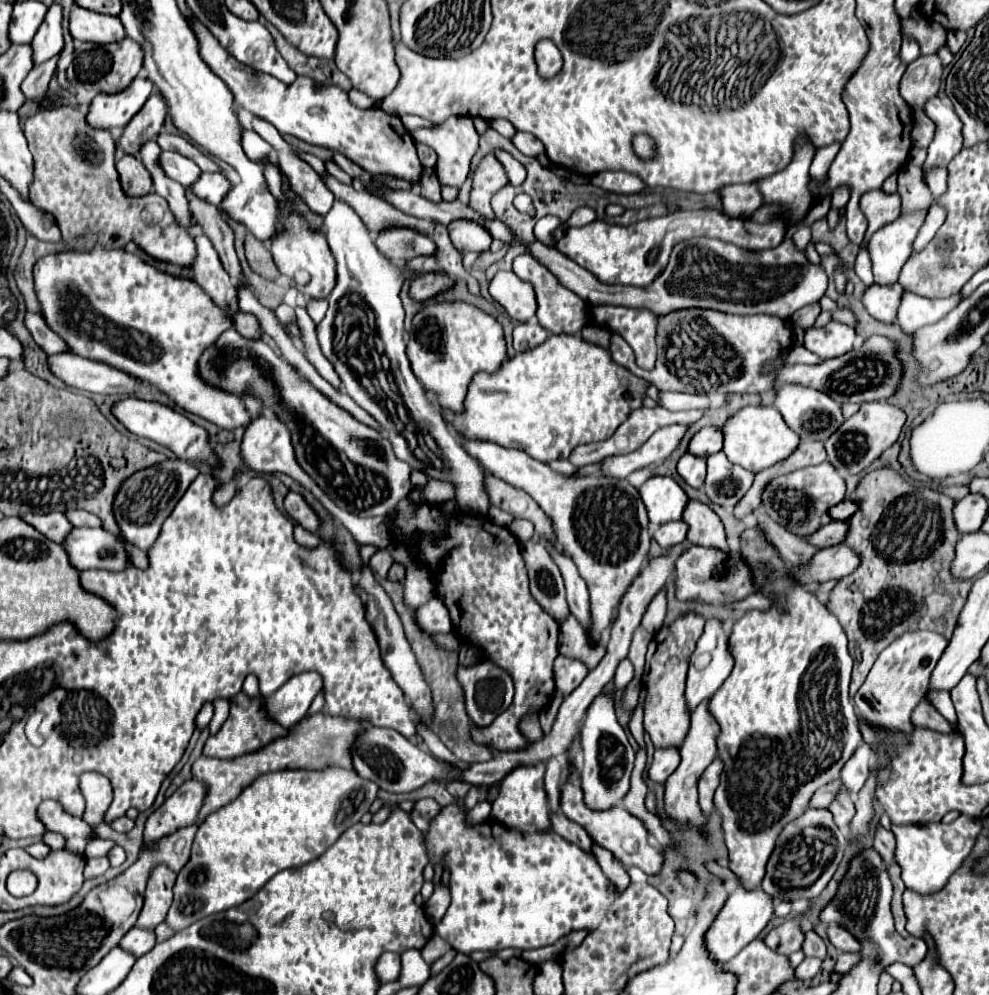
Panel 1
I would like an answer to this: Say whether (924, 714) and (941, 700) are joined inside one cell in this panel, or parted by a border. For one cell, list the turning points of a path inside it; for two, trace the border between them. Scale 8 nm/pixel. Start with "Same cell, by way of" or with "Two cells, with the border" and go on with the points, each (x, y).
Two cells, with the border (928, 698), (936, 707), (936, 710), (955, 729)

